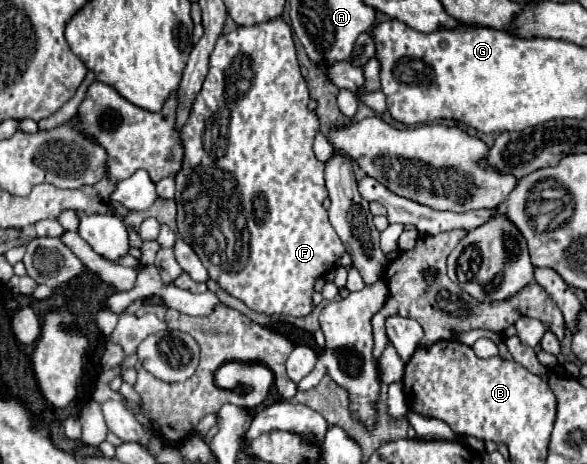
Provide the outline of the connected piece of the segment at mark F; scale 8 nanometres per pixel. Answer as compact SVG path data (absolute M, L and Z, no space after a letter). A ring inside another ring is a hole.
M280 17L280 19L252 25L252 27L238 27L236 31L218 37L216 47L210 55L210 69L204 79L204 85L192 103L186 125L182 127L182 143L186 149L186 157L180 173L176 175L176 197L174 197L178 205L178 233L184 241L188 241L188 245L200 257L210 279L214 279L232 297L246 303L252 311L266 313L266 315L290 315L290 317L310 315L314 309L312 295L314 295L316 279L336 269L340 265L338 263L340 257L346 253L346 247L336 235L336 231L332 229L328 221L328 211L322 205L324 199L328 197L328 189L324 185L324 163L320 163L312 151L314 137L320 131L320 121L318 121L318 115L308 109L308 101L310 101L310 93L296 61L292 31Z

